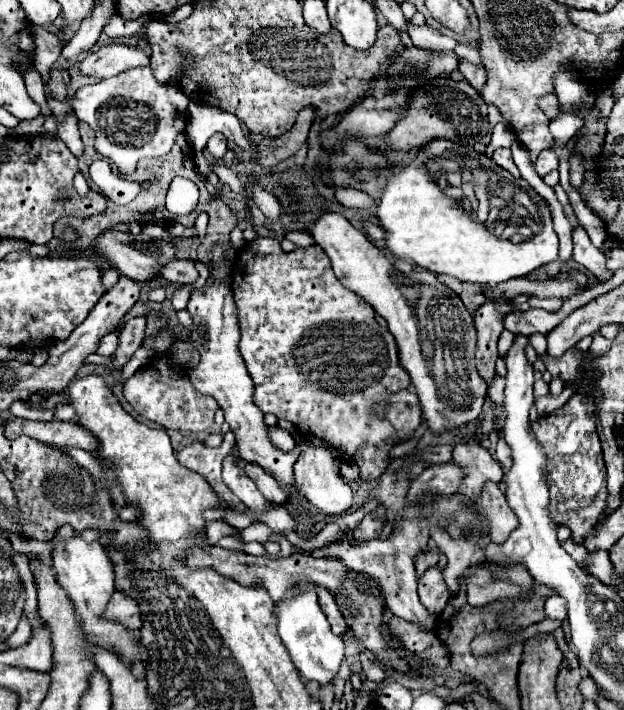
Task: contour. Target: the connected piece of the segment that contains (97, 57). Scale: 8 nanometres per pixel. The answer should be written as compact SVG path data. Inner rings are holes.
M112 42L110 46L102 46L86 56L86 60L80 62L80 72L92 78L112 78L120 72L126 72L130 68L148 66L150 56L136 46L128 46L122 42Z

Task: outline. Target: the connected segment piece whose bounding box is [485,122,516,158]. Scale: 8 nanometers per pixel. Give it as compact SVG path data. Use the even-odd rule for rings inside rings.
M498 123L492 132L492 138L490 144L486 148L486 156L492 158L493 152L500 147L509 148L514 142L513 141L513 132L508 128L506 123ZM510 134L510 139L509 138Z

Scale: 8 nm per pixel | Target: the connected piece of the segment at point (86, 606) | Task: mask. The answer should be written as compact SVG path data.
M76 532L76 536L68 542L58 542L56 550L54 550L54 572L58 578L58 584L68 592L68 598L74 604L76 616L80 620L82 632L86 636L86 640L92 640L92 644L102 646L114 654L118 654L122 660L126 660L128 664L144 664L150 660L150 652L148 646L140 644L140 638L134 636L130 632L130 628L126 628L120 622L112 622L112 620L104 620L104 608L110 602L112 594L116 592L114 586L114 568L112 562L108 560L106 548L96 540L96 542L84 542L80 538L80 534Z

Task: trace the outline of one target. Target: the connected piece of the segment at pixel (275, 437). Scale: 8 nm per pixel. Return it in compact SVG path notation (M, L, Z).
M274 426L274 428L270 428L270 430L272 430L272 442L274 442L280 450L290 452L290 450L296 446L296 440L292 438L290 432L284 432L284 430L278 428L278 426Z

